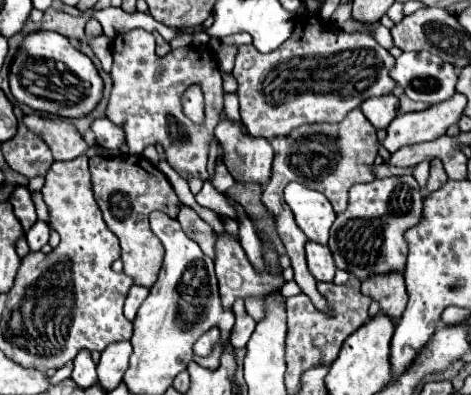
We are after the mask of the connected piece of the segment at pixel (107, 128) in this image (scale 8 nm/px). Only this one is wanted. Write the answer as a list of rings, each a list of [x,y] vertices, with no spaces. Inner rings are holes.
[[[106,117],[104,119],[96,119],[92,125],[90,125],[94,137],[96,137],[96,143],[104,149],[118,149],[122,145],[122,141],[126,139],[122,135],[122,129],[114,123],[110,123]]]

